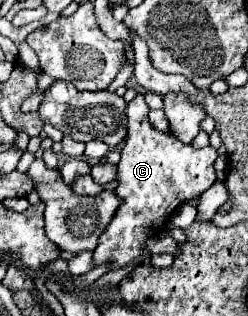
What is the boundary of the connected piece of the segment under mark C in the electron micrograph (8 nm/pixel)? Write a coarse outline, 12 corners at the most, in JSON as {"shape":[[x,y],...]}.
{"shape":[[126,107],[124,203],[94,249],[114,269],[144,253],[214,181],[214,147],[194,149]]}

